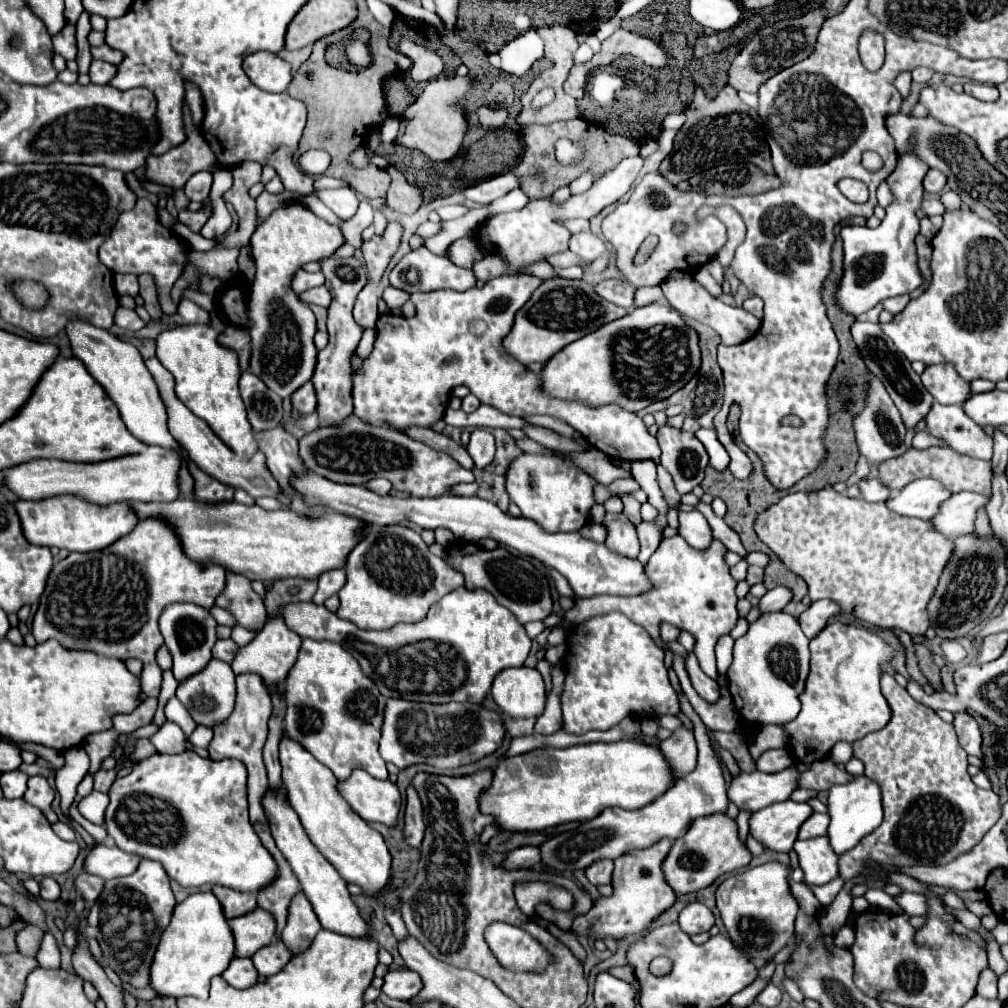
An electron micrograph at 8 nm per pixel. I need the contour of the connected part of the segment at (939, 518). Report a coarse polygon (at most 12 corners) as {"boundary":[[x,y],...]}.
{"boundary":[[953,493],[931,519],[935,531],[957,539],[973,531],[977,507],[989,497]]}

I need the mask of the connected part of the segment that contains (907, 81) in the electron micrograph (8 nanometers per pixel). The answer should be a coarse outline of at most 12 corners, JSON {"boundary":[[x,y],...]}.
{"boundary":[[899,73],[895,87],[903,97],[909,95],[911,73]]}

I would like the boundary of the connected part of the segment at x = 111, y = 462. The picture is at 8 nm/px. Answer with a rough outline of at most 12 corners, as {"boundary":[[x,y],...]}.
{"boundary":[[179,457],[33,459],[3,471],[19,499],[95,505],[179,497]]}

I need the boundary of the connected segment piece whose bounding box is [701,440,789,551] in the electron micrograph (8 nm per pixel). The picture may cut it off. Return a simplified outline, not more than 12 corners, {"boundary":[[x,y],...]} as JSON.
{"boundary":[[753,451],[753,461],[745,481],[707,467],[705,493],[727,503],[725,523],[747,551],[765,551],[753,523],[789,491],[765,479]]}

